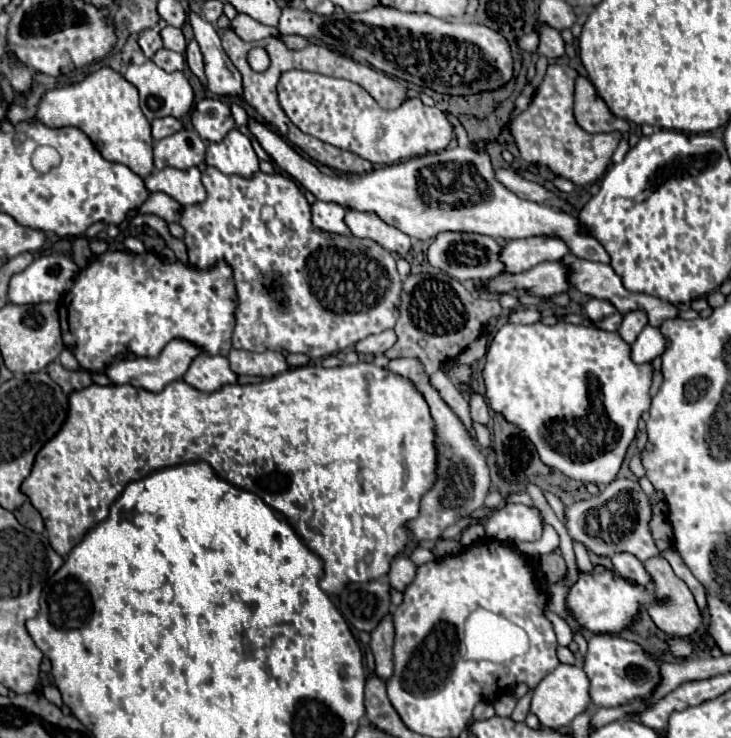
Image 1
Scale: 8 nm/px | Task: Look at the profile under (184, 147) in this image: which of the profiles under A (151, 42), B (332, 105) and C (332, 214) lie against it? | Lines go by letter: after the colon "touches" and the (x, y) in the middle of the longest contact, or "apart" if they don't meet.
A: apart
B: apart
C: apart

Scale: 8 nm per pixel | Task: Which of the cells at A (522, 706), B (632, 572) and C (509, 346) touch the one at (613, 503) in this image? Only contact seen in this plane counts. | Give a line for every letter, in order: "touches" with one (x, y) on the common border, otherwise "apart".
A: apart
B: touches (630, 553)
C: touches (610, 482)

